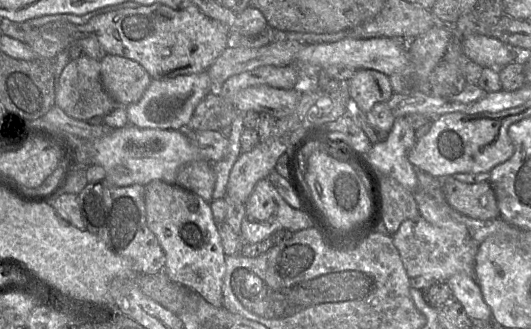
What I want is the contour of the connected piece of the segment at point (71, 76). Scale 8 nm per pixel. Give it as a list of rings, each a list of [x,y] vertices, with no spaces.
[[[86,55],[70,60],[63,69],[58,83],[55,77],[55,105],[77,120],[87,121],[95,116],[104,116],[115,107],[116,102],[103,86],[100,61]]]

